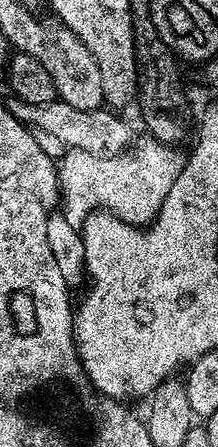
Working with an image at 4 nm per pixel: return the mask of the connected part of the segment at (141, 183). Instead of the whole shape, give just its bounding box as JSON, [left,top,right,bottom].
[59,137,186,230]

